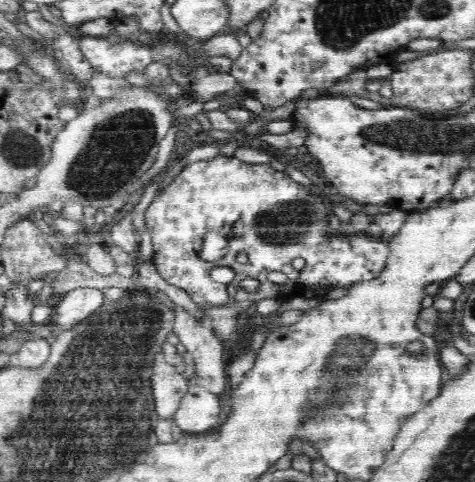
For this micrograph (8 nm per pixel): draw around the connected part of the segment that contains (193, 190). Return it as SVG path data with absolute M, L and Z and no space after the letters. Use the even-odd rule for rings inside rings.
M218 155L212 160L193 162L184 166L184 170L175 176L168 184L154 196L153 201L144 212L145 226L151 236L153 244L153 263L160 276L178 288L185 290L190 298L198 305L225 304L226 302L253 301L263 298L274 298L282 302L290 298L319 298L324 297L329 290L335 287L350 287L354 283L378 278L386 266L390 252L389 245L382 239L376 239L364 233L352 234L345 230L328 231L328 222L331 212L329 206L324 206L322 198L306 191L304 186L294 181L285 172L276 171L270 164L247 164L235 156ZM242 222L243 233L236 236L232 233L232 225ZM218 231L228 239L228 254L214 262L204 262L194 250L194 243L206 232ZM240 252L246 252L248 262L241 265L236 261ZM294 258L304 258L305 266L296 270L292 266ZM216 266L228 266L235 272L234 279L227 284L212 280L210 272ZM271 271L286 273L288 280L284 284L270 283L267 274ZM246 276L256 278L260 282L255 292L247 292L240 286Z

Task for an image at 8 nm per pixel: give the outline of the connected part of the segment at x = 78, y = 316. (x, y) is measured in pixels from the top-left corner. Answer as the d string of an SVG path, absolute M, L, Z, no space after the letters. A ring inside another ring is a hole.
M77 288L53 301L55 312L52 323L58 324L63 331L80 325L84 318L96 312L104 304L104 294L97 288Z

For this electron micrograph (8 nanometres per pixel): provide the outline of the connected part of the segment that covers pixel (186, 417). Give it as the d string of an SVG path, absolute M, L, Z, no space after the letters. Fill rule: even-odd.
M193 383L172 419L184 433L208 433L217 428L222 408L223 396L211 394Z

